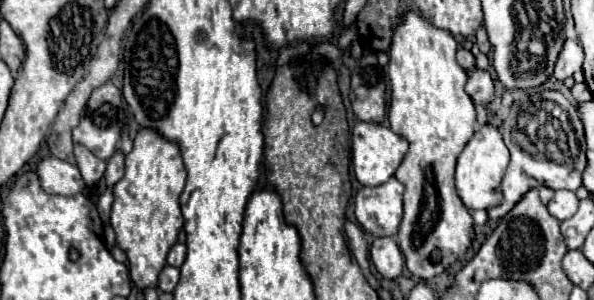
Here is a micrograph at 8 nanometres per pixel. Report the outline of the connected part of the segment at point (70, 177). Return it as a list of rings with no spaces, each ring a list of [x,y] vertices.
[[[45,156],[37,164],[37,176],[47,194],[71,196],[71,194],[83,192],[83,188],[85,188],[79,168],[65,160],[59,160],[55,156]]]

